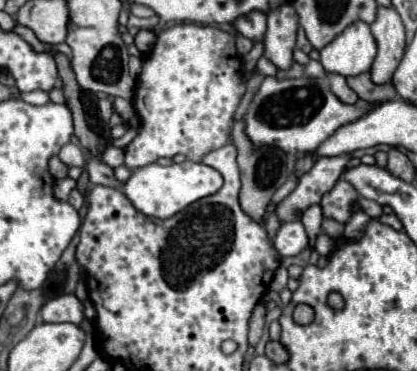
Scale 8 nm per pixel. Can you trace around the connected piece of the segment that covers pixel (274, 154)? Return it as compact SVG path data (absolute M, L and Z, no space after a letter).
M237 121L233 125L229 137L231 137L231 143L237 147L237 165L239 165L239 171L241 171L241 193L239 193L241 209L253 221L261 223L263 215L265 215L265 207L267 207L271 195L287 181L285 153L281 149L277 149L277 147L263 147L263 149L253 151L249 139L243 133L243 121Z

